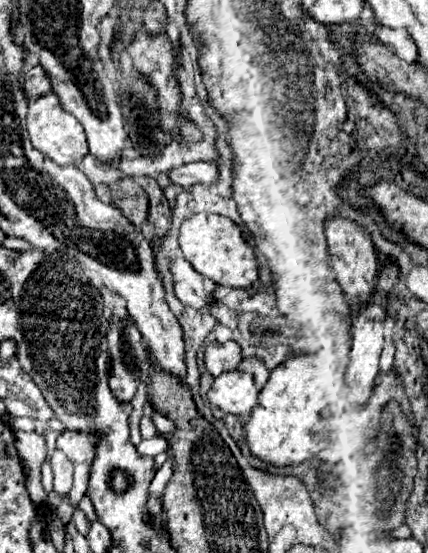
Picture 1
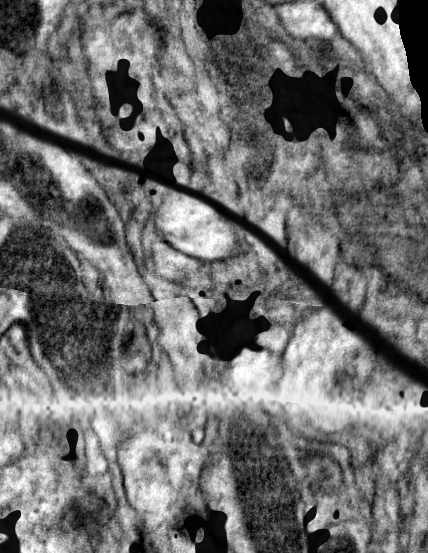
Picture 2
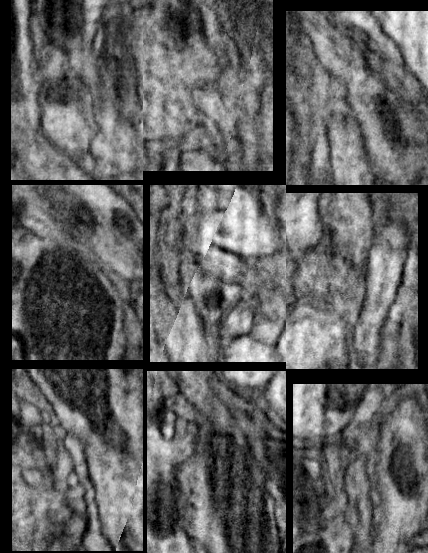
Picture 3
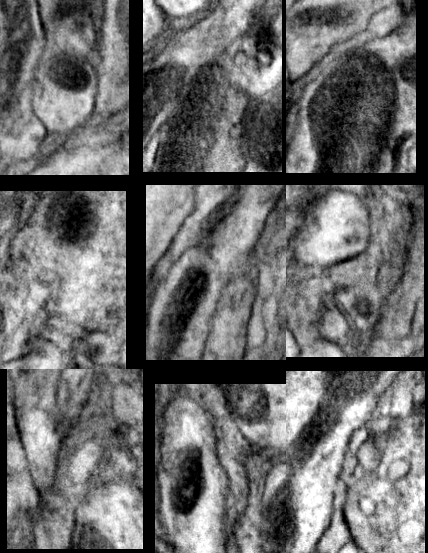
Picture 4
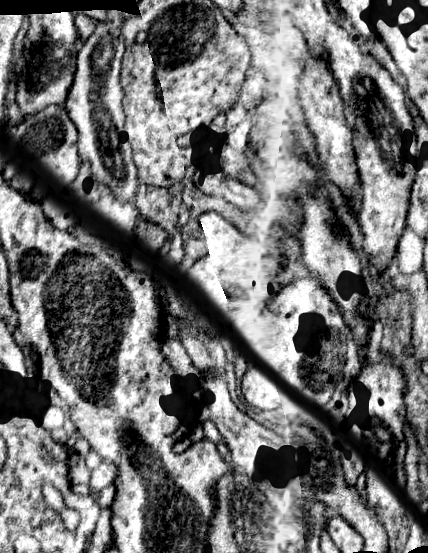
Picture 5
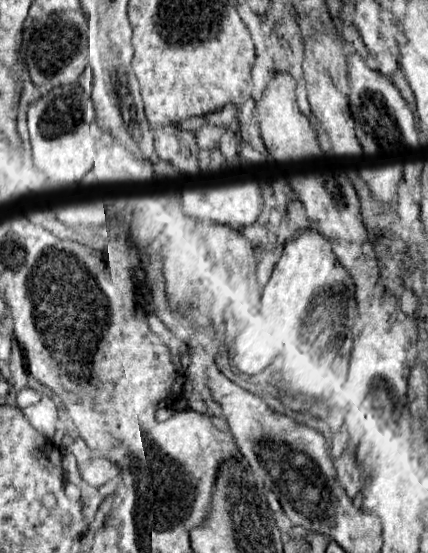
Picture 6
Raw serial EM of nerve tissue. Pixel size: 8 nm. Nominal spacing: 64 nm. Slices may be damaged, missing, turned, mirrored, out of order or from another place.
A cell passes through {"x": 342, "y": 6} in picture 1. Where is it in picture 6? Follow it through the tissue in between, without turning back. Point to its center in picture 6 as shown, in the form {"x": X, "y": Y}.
{"x": 382, "y": 37}

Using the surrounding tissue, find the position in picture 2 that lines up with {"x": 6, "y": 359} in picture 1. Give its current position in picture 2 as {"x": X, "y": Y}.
{"x": 16, "y": 343}

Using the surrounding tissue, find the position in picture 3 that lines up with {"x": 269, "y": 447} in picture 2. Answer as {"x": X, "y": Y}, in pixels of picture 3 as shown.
{"x": 237, "y": 446}

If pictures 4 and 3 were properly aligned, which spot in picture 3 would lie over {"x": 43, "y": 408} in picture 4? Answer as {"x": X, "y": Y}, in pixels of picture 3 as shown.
{"x": 385, "y": 223}

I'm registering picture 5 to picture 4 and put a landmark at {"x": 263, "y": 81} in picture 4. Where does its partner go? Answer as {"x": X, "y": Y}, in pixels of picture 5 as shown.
{"x": 180, "y": 472}

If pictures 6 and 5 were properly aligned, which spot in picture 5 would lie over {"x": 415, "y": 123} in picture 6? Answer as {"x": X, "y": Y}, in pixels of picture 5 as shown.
{"x": 405, "y": 105}

